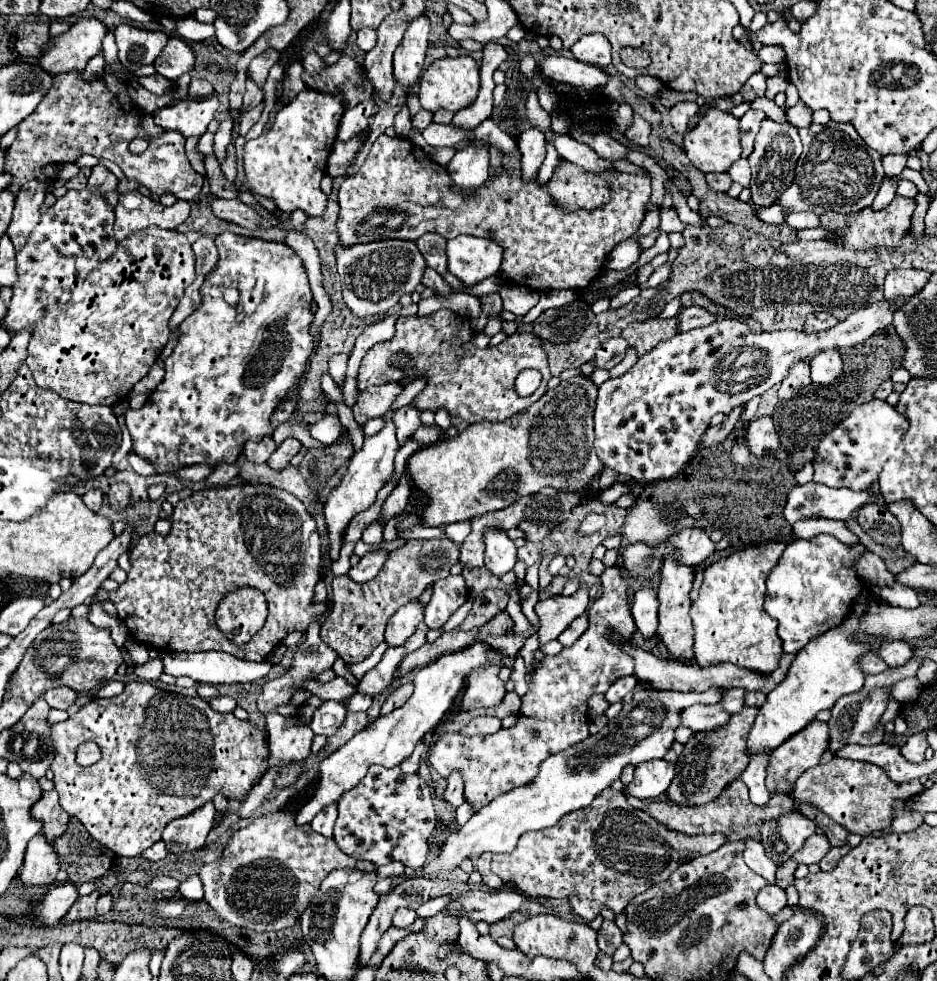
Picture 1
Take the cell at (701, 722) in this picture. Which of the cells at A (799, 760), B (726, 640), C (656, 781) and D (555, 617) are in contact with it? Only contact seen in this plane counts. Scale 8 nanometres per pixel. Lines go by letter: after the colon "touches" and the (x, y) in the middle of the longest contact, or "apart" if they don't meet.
A: apart
B: apart
C: apart
D: apart

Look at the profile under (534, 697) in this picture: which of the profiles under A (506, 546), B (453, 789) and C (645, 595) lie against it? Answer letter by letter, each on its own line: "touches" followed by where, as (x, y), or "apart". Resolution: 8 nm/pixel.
A: apart
B: touches (462, 779)
C: touches (633, 616)

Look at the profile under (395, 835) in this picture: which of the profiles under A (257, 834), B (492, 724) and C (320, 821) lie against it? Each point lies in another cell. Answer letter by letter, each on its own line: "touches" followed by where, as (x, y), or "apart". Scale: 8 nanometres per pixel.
A: touches (352, 856)
B: apart
C: touches (335, 819)

